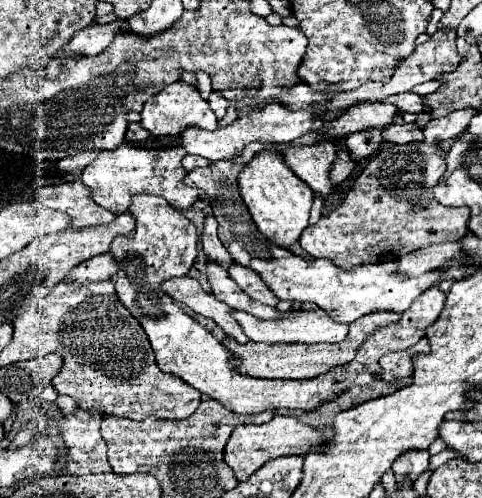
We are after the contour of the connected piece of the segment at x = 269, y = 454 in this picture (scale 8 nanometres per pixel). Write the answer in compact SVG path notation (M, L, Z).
M275 415L269 423L263 425L239 425L233 429L227 445L225 445L225 463L233 469L237 481L245 481L251 473L263 467L267 461L283 457L283 455L307 455L319 451L325 441L317 433L317 429L299 423L289 415Z

